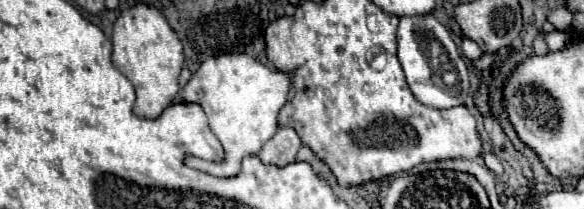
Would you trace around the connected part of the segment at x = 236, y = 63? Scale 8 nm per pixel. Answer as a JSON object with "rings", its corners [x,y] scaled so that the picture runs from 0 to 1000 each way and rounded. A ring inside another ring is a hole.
{"rings":[[[392,249],[354,278],[313,421],[310,478],[337,488],[348,507],[358,565],[361,632],[385,708],[385,766],[378,785],[368,785],[341,756],[320,756],[320,794],[365,842],[406,842],[413,813],[413,766],[420,746],[440,737],[450,708],[450,689],[471,641],[474,545],[491,478],[495,411],[498,344],[461,325],[430,258]]]}

